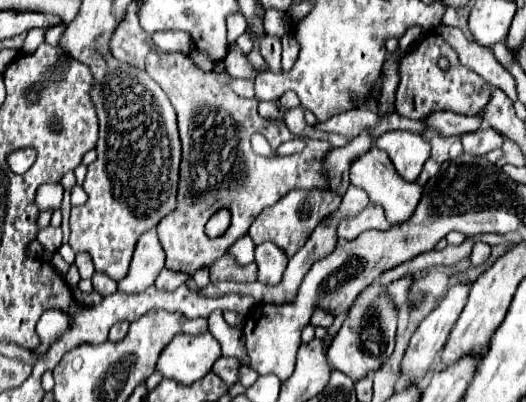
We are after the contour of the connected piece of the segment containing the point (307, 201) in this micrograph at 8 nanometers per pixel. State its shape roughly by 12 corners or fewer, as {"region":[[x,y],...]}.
{"region":[[293,190],[249,228],[293,256],[341,204],[335,190]]}

